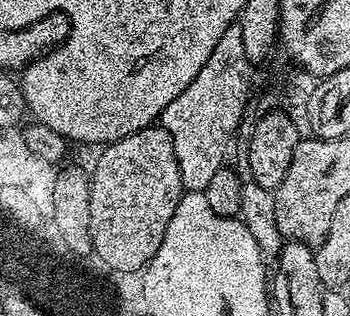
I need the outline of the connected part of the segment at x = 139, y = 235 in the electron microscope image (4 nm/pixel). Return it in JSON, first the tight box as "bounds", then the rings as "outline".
{"bounds":[99,126,185,274],"outline":[[[153,126],[143,128],[126,138],[116,140],[107,145],[99,153],[102,157],[102,168],[104,170],[118,170],[120,180],[120,216],[128,216],[128,224],[114,224],[128,230],[122,230],[122,264],[124,274],[139,273],[158,254],[158,246],[162,246],[162,238],[166,238],[166,226],[170,226],[170,218],[174,218],[174,210],[178,210],[178,202],[185,190],[182,186],[182,178],[178,170],[178,158],[174,154],[174,142],[165,128]]]}

